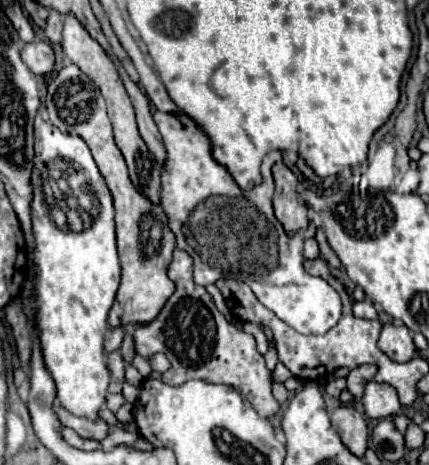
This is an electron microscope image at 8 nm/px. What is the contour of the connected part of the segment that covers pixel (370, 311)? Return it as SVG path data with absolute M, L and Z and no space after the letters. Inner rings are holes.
M360 301L360 303L354 303L354 315L360 317L360 319L376 319L378 313L374 309L374 305L370 301Z

